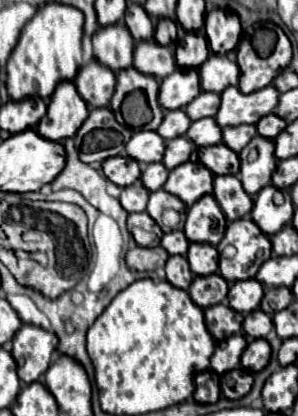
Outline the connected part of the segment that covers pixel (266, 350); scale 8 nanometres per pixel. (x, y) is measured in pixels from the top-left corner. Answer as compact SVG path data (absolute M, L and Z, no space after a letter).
M255 339L243 351L241 365L251 373L259 373L269 363L269 357L271 357L271 345L265 339Z

